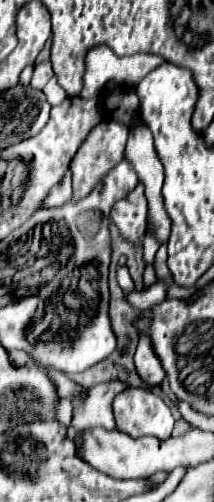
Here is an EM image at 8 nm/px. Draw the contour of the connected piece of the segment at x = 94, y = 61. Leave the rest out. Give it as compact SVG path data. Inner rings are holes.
M107 46L91 49L85 58L86 72L83 77L82 99L99 97L104 85L112 79L118 83L138 83L152 69L164 63L158 55L132 55L118 59Z

